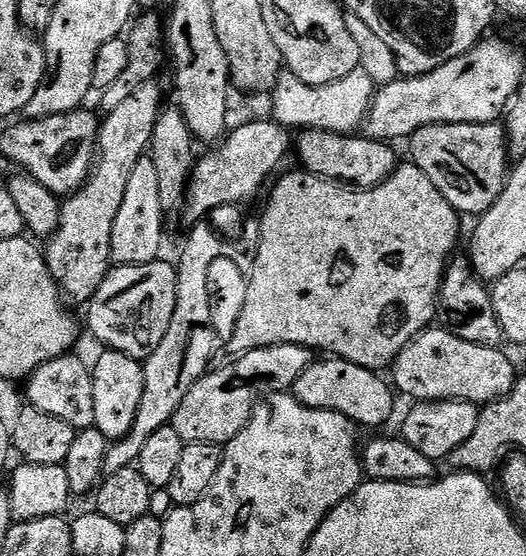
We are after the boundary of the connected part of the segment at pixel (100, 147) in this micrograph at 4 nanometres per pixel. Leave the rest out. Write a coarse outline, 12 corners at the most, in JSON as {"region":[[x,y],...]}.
{"region":[[141,85],[102,116],[95,161],[62,200],[49,273],[90,303],[133,168],[148,154],[163,91]]}

